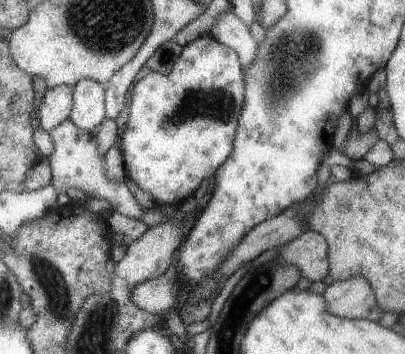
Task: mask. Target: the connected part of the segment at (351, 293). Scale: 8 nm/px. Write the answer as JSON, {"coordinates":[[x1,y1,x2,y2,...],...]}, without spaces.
{"coordinates":[[363,276,331,282,321,296,327,302,327,310,337,317,378,322,383,314,374,288]]}

